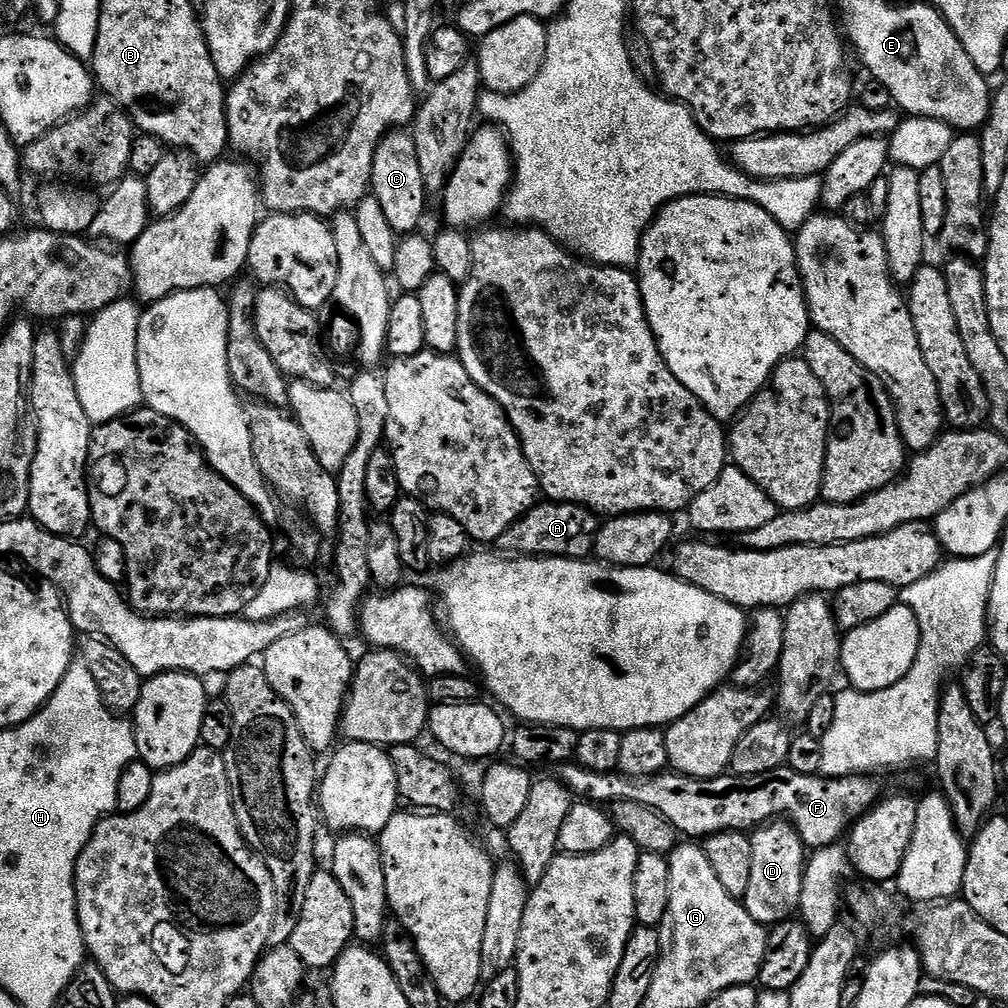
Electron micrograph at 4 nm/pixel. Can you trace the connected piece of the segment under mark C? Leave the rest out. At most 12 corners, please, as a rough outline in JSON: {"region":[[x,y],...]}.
{"region":[[411,131],[374,150],[370,194],[390,230],[413,235],[426,189]]}

